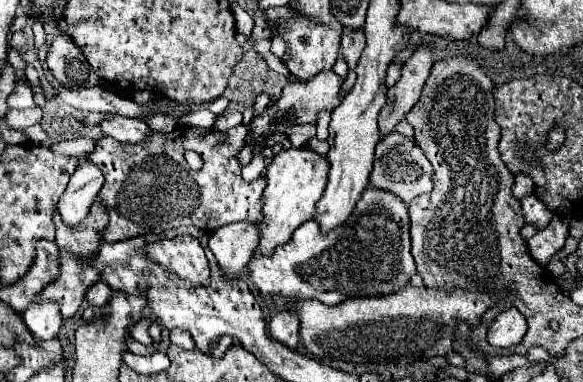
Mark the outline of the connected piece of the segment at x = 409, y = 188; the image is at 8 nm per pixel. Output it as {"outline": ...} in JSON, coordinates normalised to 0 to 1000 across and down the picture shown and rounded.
{"outline":[[[676,343],[645,380],[642,442],[635,453],[635,474],[638,484],[648,484],[648,495],[672,495],[672,505],[683,505],[683,516],[690,516],[690,526],[703,531],[710,516],[741,500],[741,458],[744,442],[738,421],[731,421],[731,406],[710,374],[710,364]]]}

